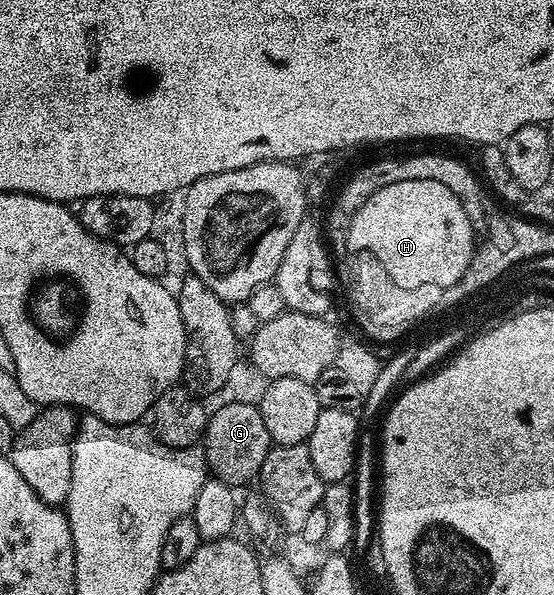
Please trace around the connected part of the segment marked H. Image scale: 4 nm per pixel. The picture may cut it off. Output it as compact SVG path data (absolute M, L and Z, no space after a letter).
M401 180L397 184L389 184L389 188L381 188L381 192L373 192L373 196L369 196L369 200L350 215L347 239L355 242L355 246L375 250L375 254L387 262L387 270L395 274L395 282L403 282L403 286L443 282L448 288L456 287L475 255L475 230L469 216L465 216L461 200L457 200L445 184L437 184L437 180Z

